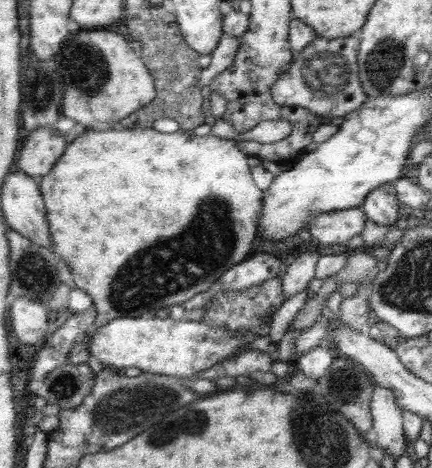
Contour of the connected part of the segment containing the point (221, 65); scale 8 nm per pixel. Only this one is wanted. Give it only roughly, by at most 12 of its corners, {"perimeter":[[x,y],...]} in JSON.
{"perimeter":[[224,34],[203,69],[200,88],[211,87],[236,61],[241,39]]}

